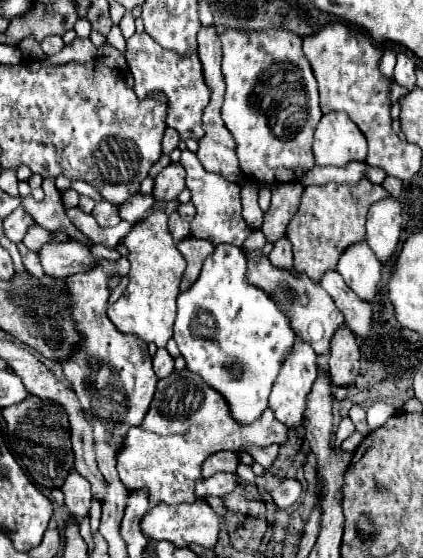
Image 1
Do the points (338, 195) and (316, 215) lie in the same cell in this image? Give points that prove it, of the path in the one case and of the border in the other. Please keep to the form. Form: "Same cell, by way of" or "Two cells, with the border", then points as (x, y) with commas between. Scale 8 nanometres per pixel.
Same cell, by way of (329, 206)

